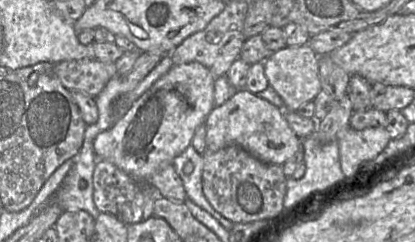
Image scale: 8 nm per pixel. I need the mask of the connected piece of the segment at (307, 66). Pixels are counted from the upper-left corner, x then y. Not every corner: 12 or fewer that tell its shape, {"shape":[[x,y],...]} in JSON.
{"shape":[[309,46],[264,61],[269,87],[297,111],[322,91]]}

